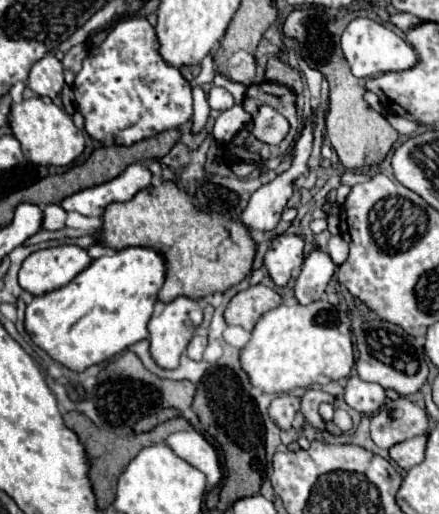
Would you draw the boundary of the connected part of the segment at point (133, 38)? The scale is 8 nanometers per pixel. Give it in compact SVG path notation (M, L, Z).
M140 16L121 19L107 39L89 51L75 77L73 93L85 117L85 131L105 145L133 145L187 123L193 113L189 81L163 61L155 27Z

